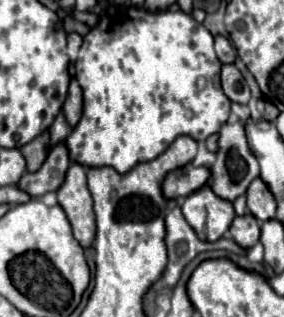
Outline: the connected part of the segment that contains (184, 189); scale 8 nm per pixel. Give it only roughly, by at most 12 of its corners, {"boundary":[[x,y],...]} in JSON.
{"boundary":[[193,164],[165,176],[167,200],[189,196],[209,180],[209,168]]}

